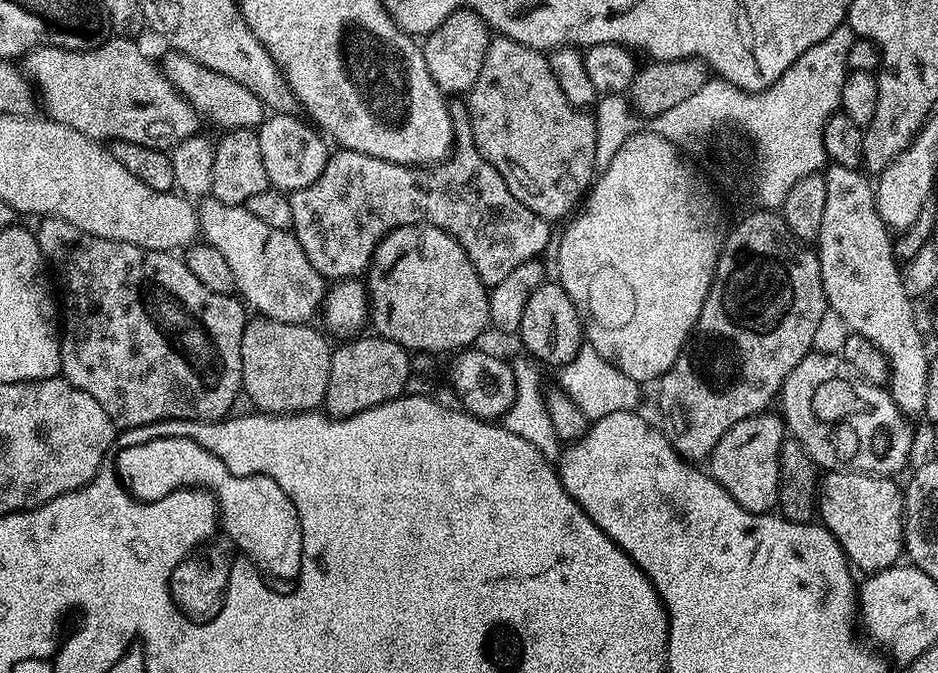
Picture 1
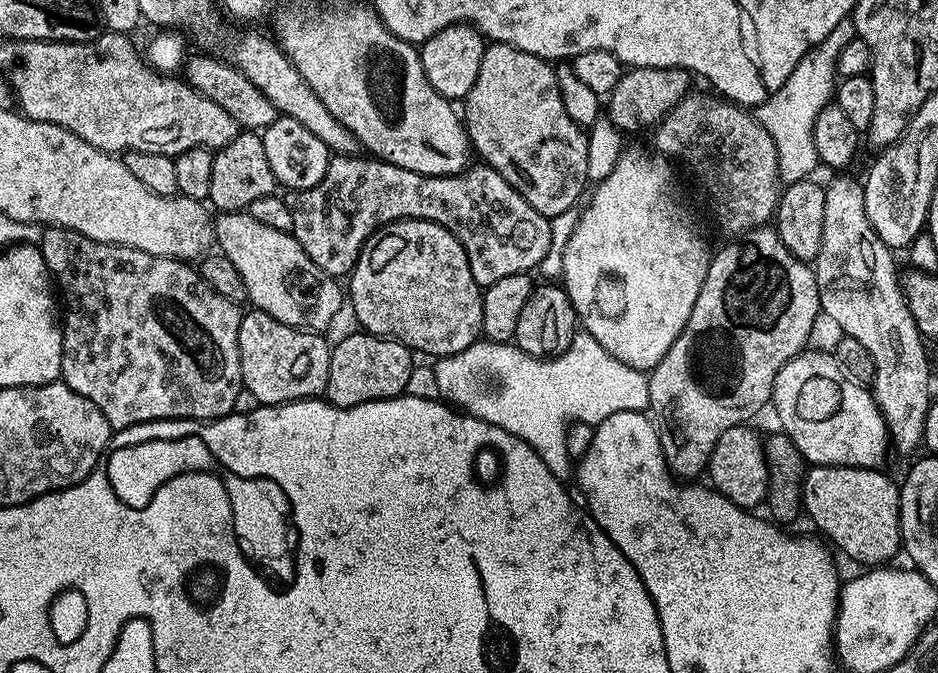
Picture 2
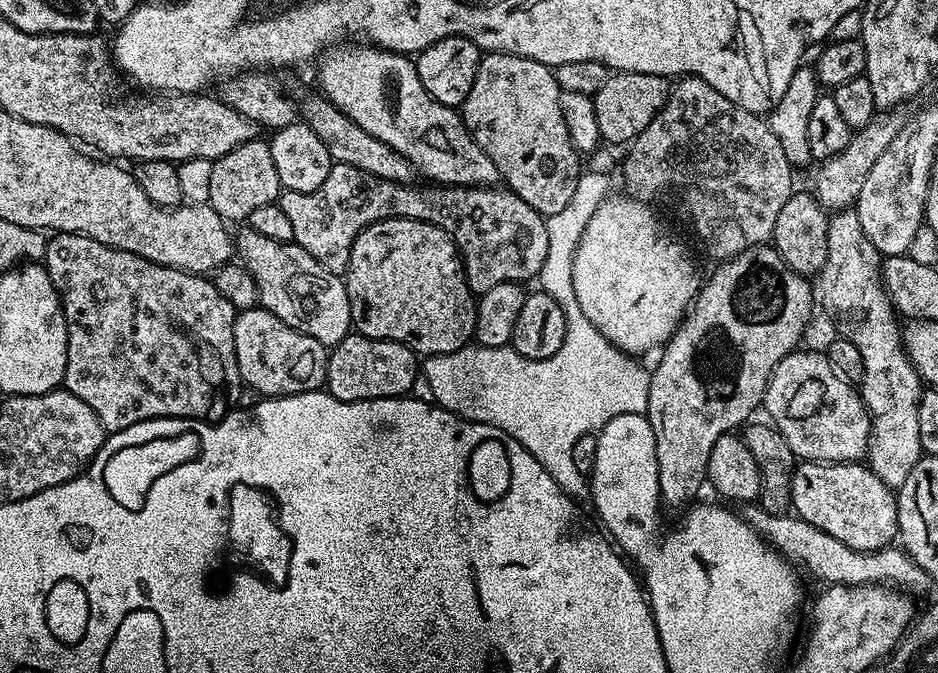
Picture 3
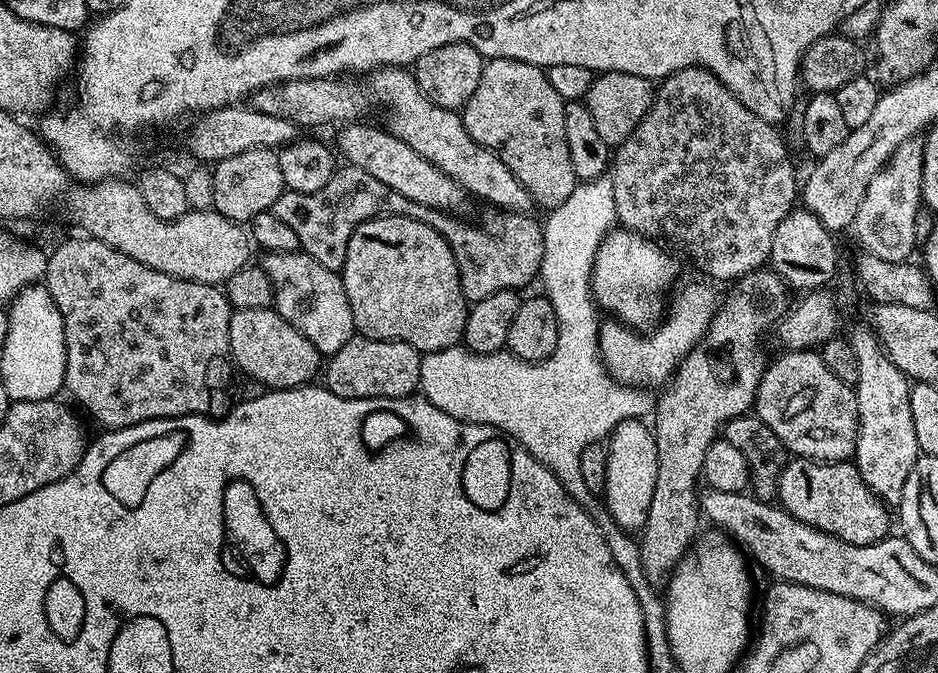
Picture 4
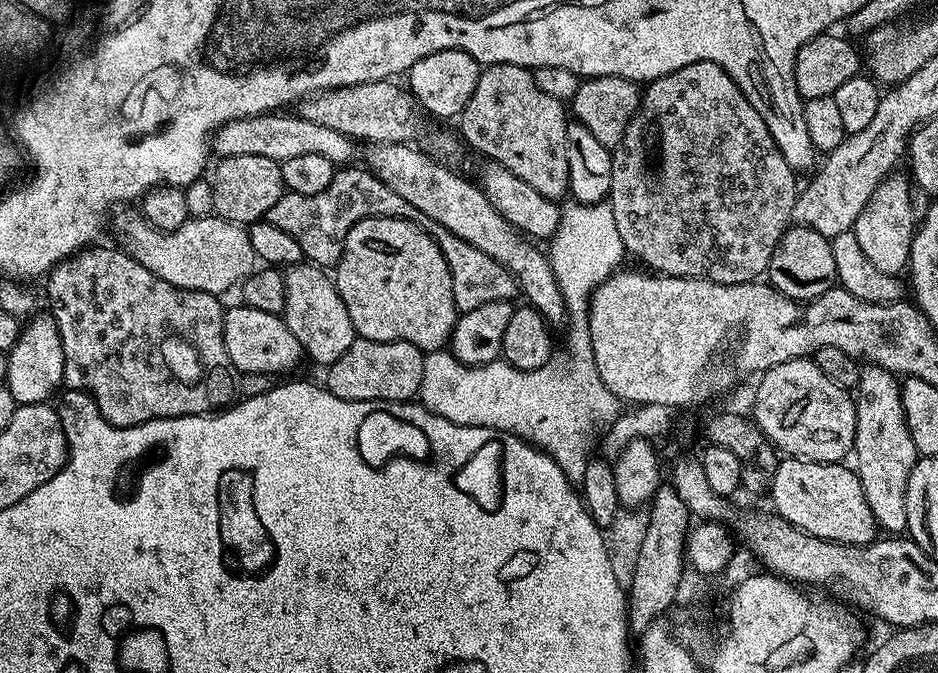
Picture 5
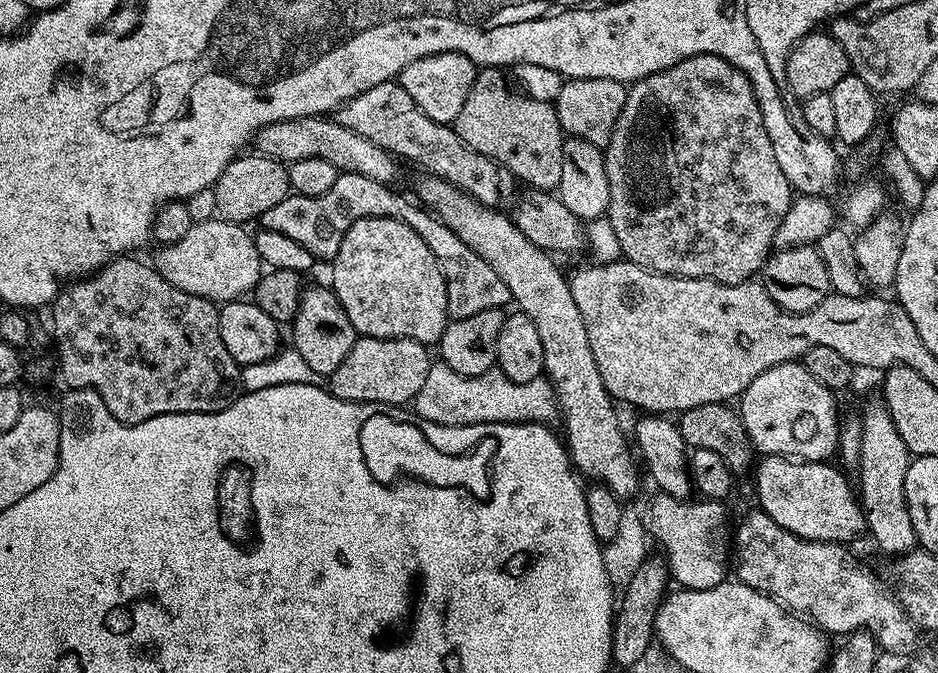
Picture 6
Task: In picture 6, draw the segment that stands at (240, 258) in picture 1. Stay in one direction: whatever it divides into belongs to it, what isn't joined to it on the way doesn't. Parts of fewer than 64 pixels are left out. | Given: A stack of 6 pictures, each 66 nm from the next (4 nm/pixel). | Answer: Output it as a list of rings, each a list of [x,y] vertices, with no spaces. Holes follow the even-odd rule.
[[[305,287],[300,293],[300,305],[296,311],[296,317],[290,325],[292,331],[291,347],[302,354],[302,358],[318,374],[326,378],[331,377],[338,366],[342,366],[342,358],[350,354],[350,346],[358,339],[358,334],[346,318],[346,310],[338,302],[338,298],[332,293],[331,287],[308,288]]]

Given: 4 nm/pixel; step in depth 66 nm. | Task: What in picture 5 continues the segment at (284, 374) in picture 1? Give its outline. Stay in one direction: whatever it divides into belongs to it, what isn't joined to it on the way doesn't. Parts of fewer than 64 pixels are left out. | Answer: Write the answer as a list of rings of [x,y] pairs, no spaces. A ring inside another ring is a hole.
[[[247,306],[239,307],[229,307],[224,314],[226,354],[230,354],[230,362],[236,367],[237,373],[247,374],[249,376],[273,377],[278,375],[278,372],[284,372],[294,367],[299,360],[302,360],[302,349],[298,338],[294,338],[294,334],[290,334],[290,326],[284,320],[283,315]]]

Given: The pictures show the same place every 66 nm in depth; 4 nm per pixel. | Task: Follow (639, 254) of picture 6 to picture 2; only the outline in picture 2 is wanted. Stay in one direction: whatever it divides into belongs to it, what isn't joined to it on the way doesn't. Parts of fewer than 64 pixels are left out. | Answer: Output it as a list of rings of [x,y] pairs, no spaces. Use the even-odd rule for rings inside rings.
[[[689,91],[688,95],[683,96],[665,114],[663,120],[655,125],[655,151],[669,161],[681,160],[700,179],[721,230],[729,232],[729,237],[739,238],[750,230],[765,227],[776,215],[782,191],[776,143],[774,138],[770,138],[770,134],[766,134],[766,130],[757,122],[751,111],[723,98],[708,100],[706,93],[696,91]]]

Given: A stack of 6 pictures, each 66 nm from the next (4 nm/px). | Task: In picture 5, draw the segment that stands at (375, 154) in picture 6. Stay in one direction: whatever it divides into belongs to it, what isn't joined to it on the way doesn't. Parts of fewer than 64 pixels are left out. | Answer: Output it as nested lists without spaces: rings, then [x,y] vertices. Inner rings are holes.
[[[283,111],[266,112],[263,116],[251,116],[232,120],[219,129],[214,140],[214,148],[220,151],[221,157],[241,156],[242,154],[258,154],[258,158],[285,161],[297,154],[322,154],[322,158],[330,158],[337,166],[344,166],[355,154],[357,145],[346,134],[338,134],[338,130],[329,130],[326,126],[318,126],[318,122],[310,122],[299,114],[284,116]]]

